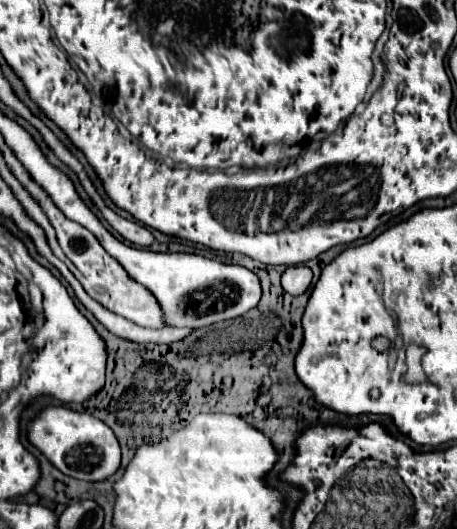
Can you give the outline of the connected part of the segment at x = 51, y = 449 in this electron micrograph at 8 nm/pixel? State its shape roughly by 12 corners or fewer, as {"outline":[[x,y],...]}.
{"outline":[[47,407],[29,441],[59,471],[105,481],[121,447],[103,421]]}

